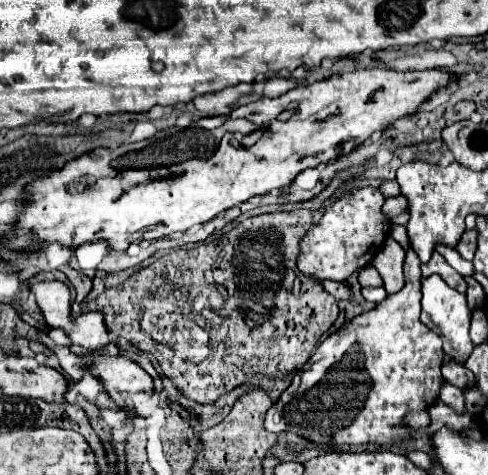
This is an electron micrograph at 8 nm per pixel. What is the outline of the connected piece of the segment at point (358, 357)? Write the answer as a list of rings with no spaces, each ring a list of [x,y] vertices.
[[[406,252],[404,260],[406,284],[398,294],[386,296],[374,310],[358,314],[348,320],[340,330],[332,332],[326,340],[316,346],[316,352],[308,364],[298,372],[292,384],[280,394],[280,398],[266,412],[264,428],[268,432],[294,432],[316,444],[378,444],[392,446],[412,440],[410,428],[404,424],[408,412],[428,410],[444,386],[440,366],[444,362],[442,338],[420,322],[420,260],[412,252]]]

